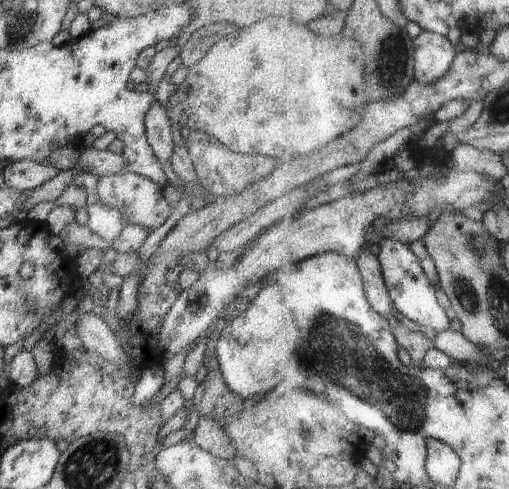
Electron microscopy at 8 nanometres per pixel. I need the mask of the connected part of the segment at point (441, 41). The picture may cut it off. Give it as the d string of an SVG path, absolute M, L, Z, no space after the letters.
M426 29L415 42L417 79L423 84L433 84L442 79L456 59L456 46L447 36Z

